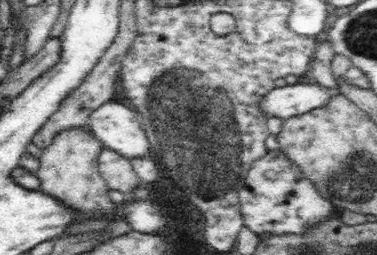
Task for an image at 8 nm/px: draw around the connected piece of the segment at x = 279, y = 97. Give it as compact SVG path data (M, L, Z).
M301 80L293 85L275 87L270 90L258 102L258 110L267 119L275 116L284 121L289 116L299 116L325 105L331 97L329 88L319 83Z

